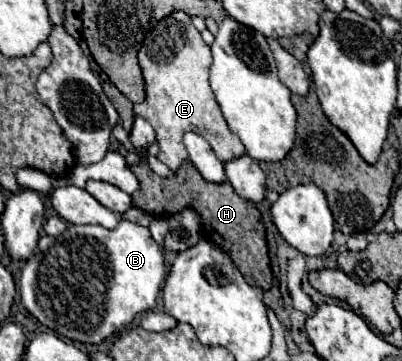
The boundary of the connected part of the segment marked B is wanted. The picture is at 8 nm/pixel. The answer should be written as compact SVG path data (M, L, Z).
M122 218L114 230L104 226L70 224L60 236L40 236L34 256L28 258L22 266L20 298L24 308L54 332L70 340L100 344L104 338L128 326L136 314L154 308L164 276L162 246L154 242L148 228L126 218Z

